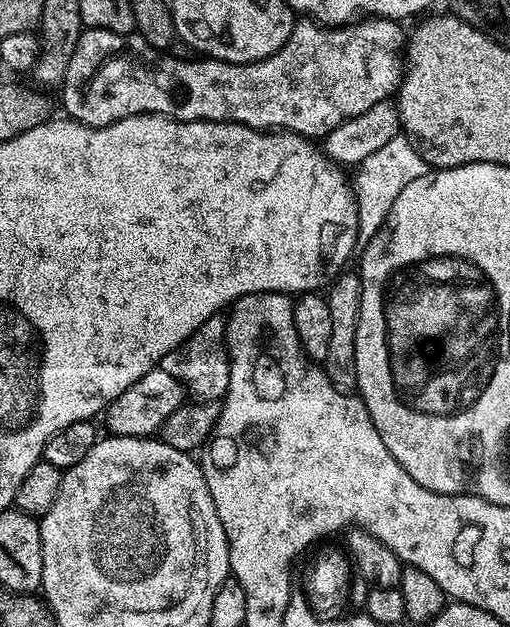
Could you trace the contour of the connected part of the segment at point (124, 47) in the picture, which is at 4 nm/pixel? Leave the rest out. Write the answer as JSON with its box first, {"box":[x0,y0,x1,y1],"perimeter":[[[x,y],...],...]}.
{"box":[61,18,404,138],"perimeter":[[[302,18],[295,23],[288,42],[284,46],[280,46],[280,50],[276,54],[251,64],[233,64],[209,58],[181,61],[169,54],[163,54],[159,49],[148,46],[148,42],[144,42],[144,38],[137,34],[121,36],[108,30],[88,28],[83,31],[80,42],[76,42],[72,62],[68,62],[66,77],[61,82],[62,104],[66,107],[65,115],[69,119],[87,124],[89,128],[103,128],[112,122],[120,122],[120,118],[132,118],[140,114],[156,114],[157,116],[171,116],[173,120],[227,120],[230,124],[247,124],[248,127],[259,130],[285,130],[307,138],[315,138],[314,136],[325,138],[336,126],[340,126],[346,120],[356,118],[356,114],[364,114],[364,110],[372,110],[372,106],[381,104],[387,98],[395,95],[400,83],[400,51],[404,46],[404,28],[402,32],[402,27],[403,25],[399,21],[385,18],[363,18],[345,26],[323,26],[313,19]]]}

